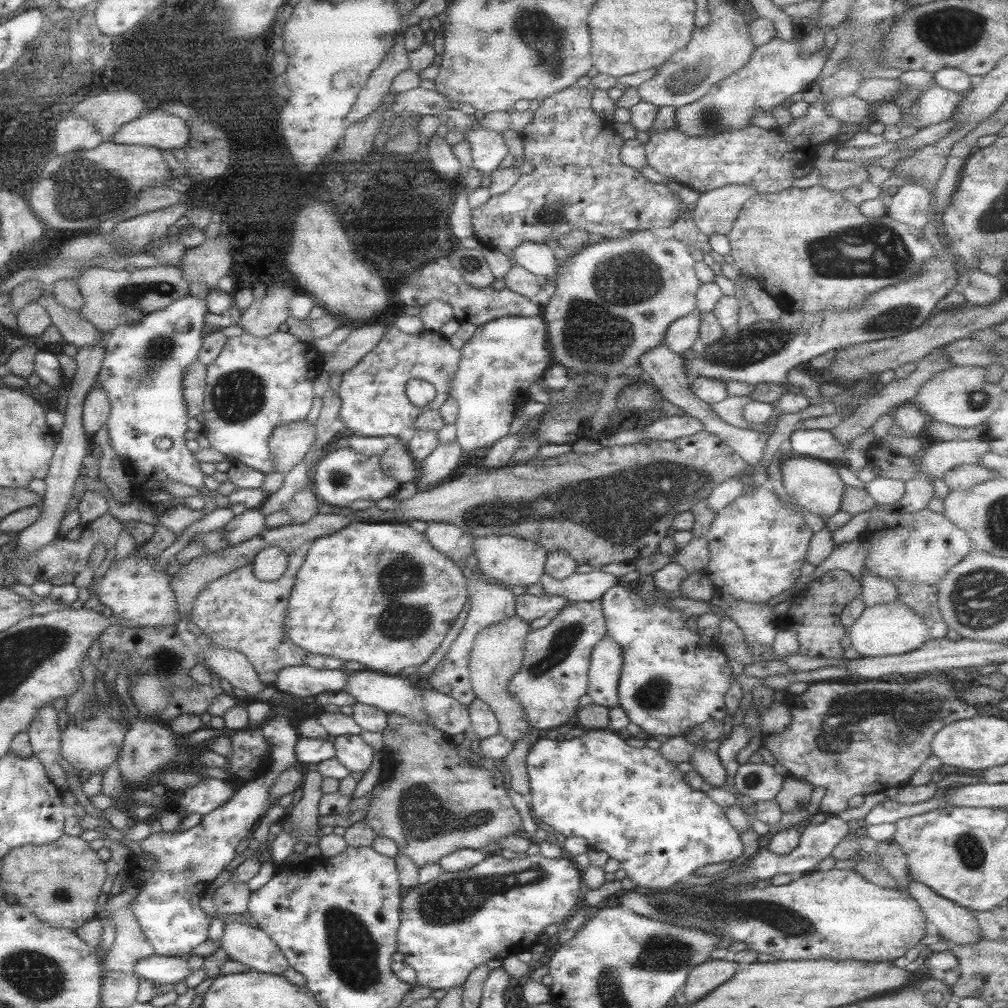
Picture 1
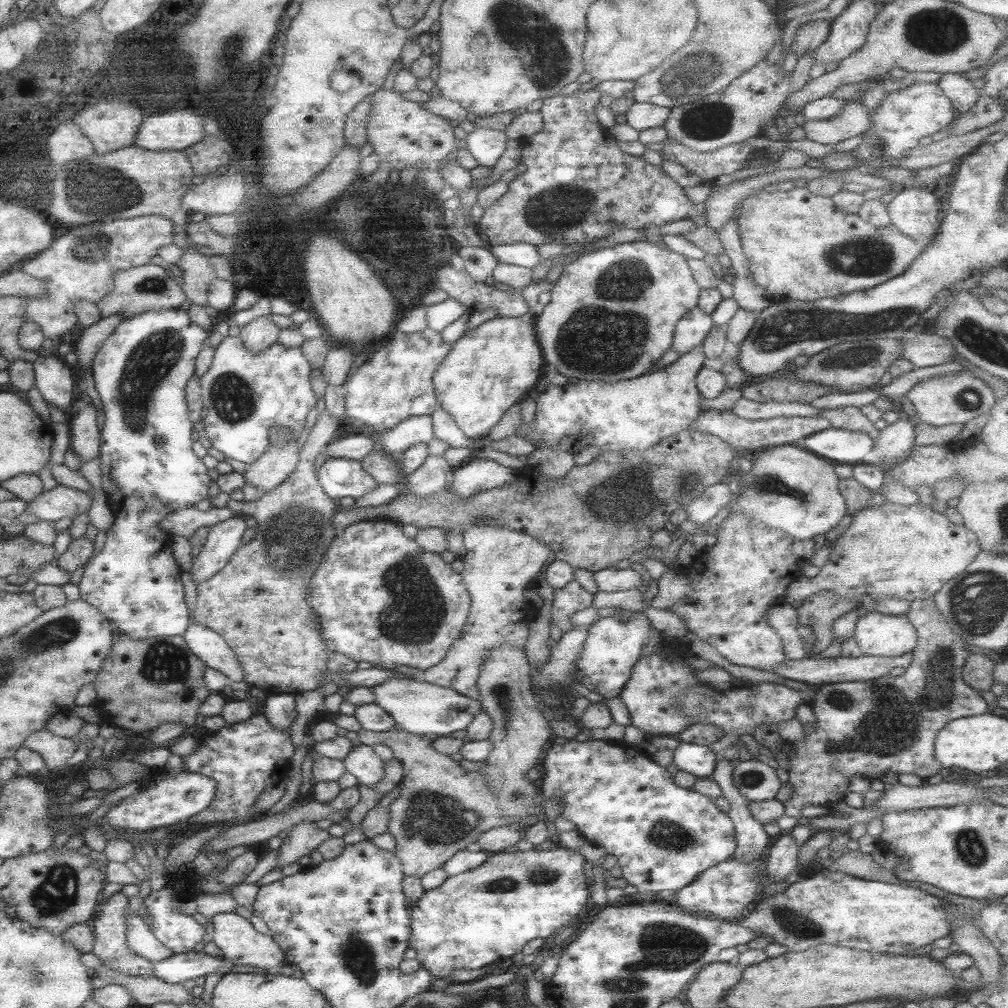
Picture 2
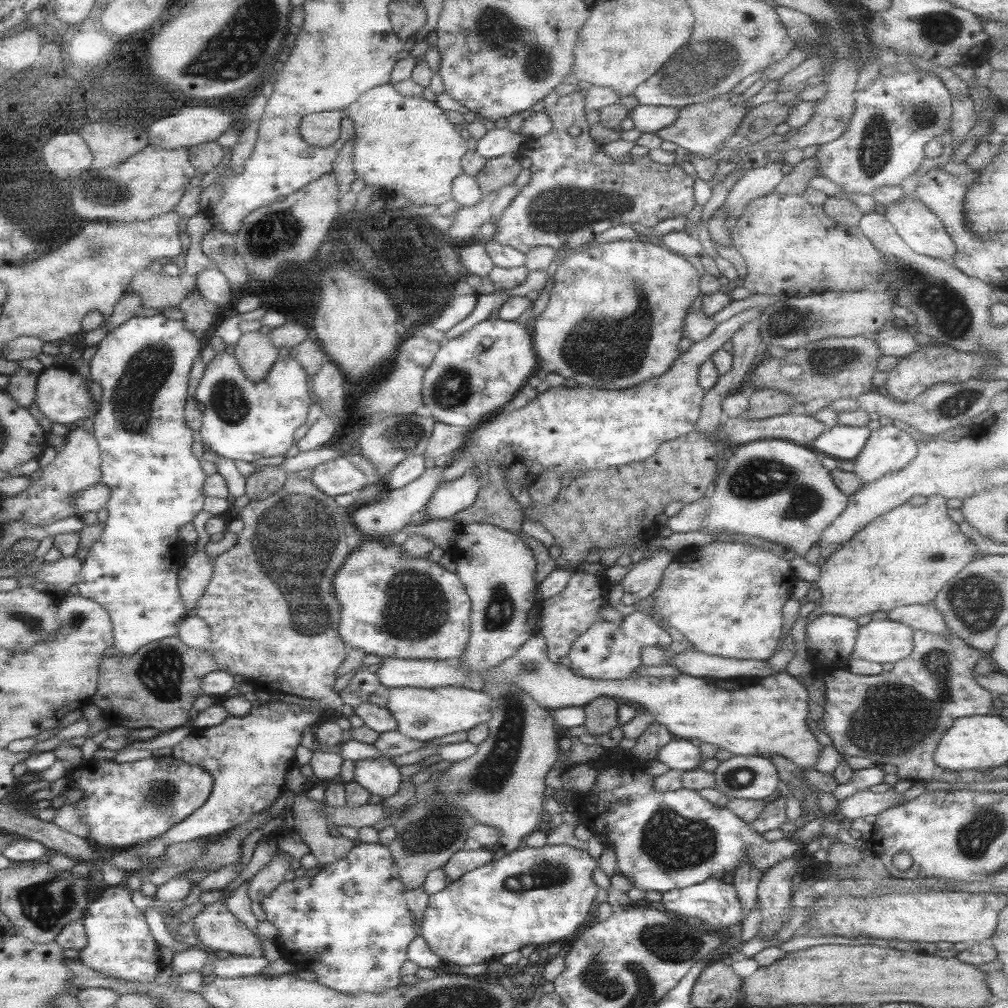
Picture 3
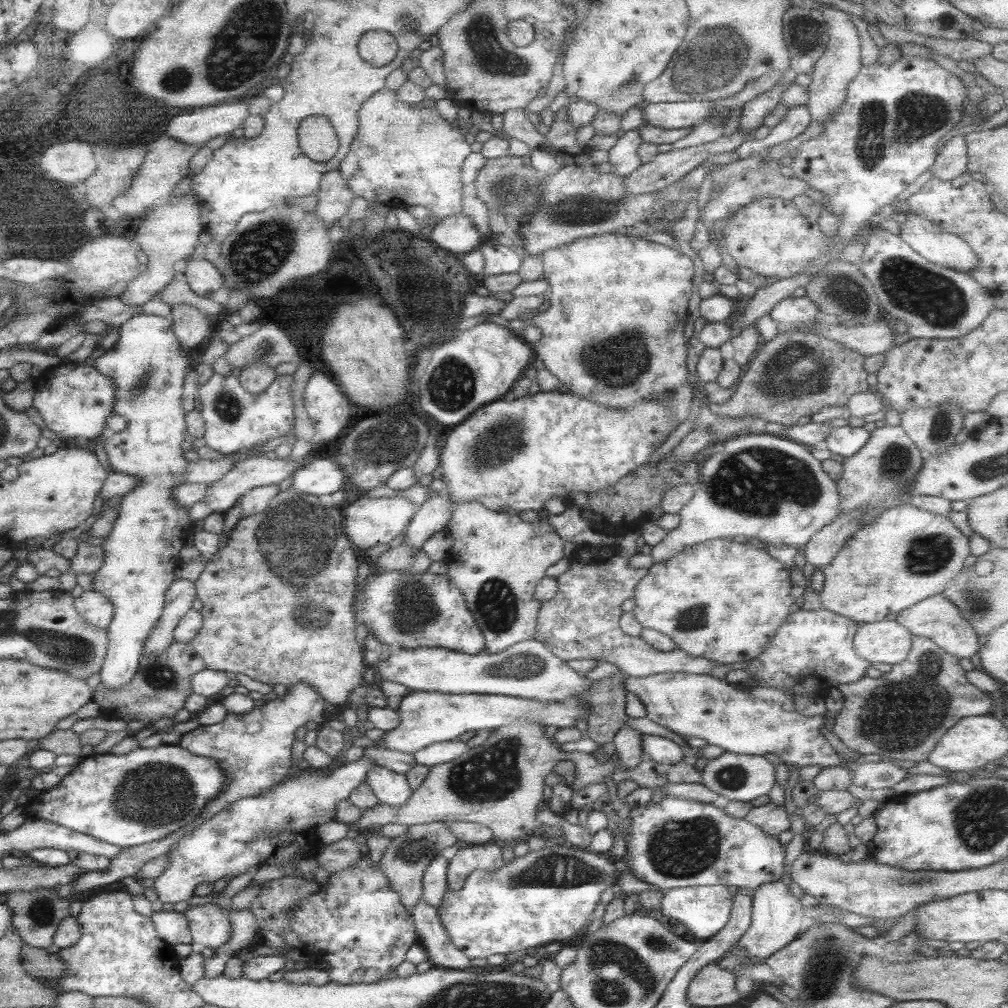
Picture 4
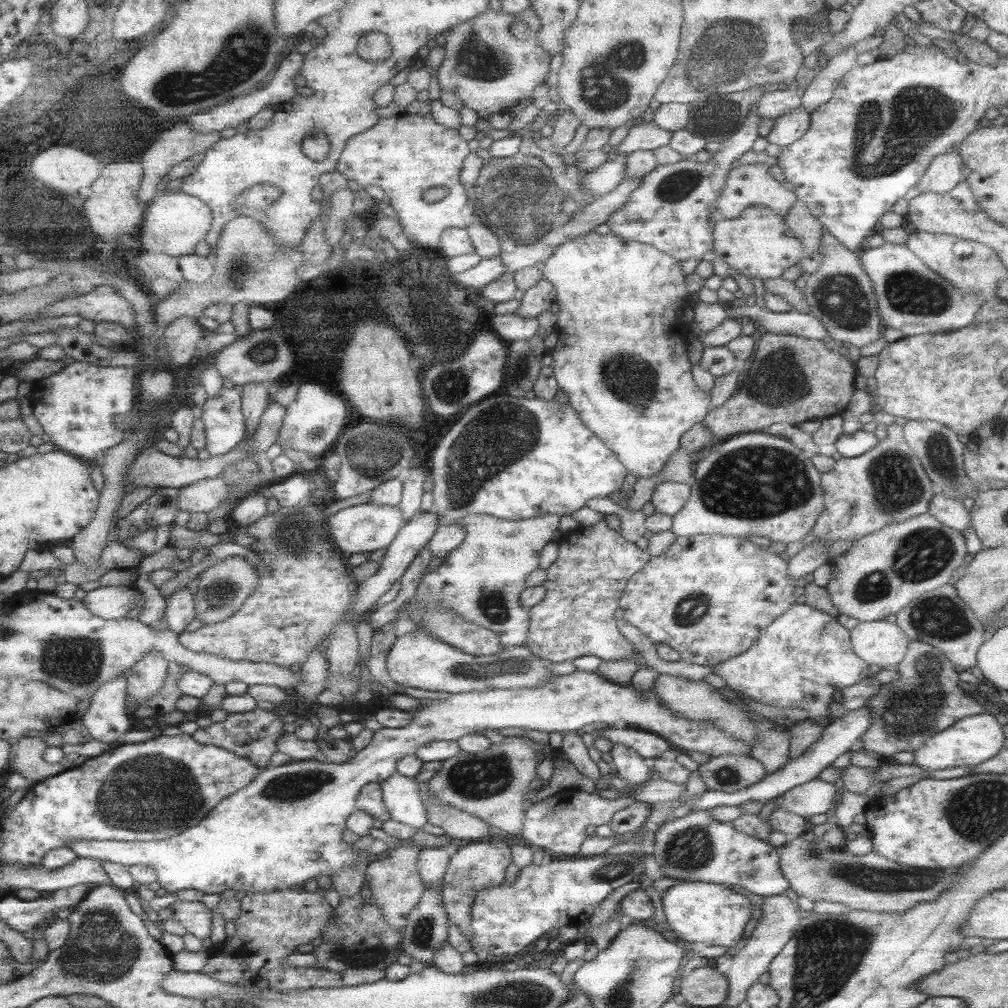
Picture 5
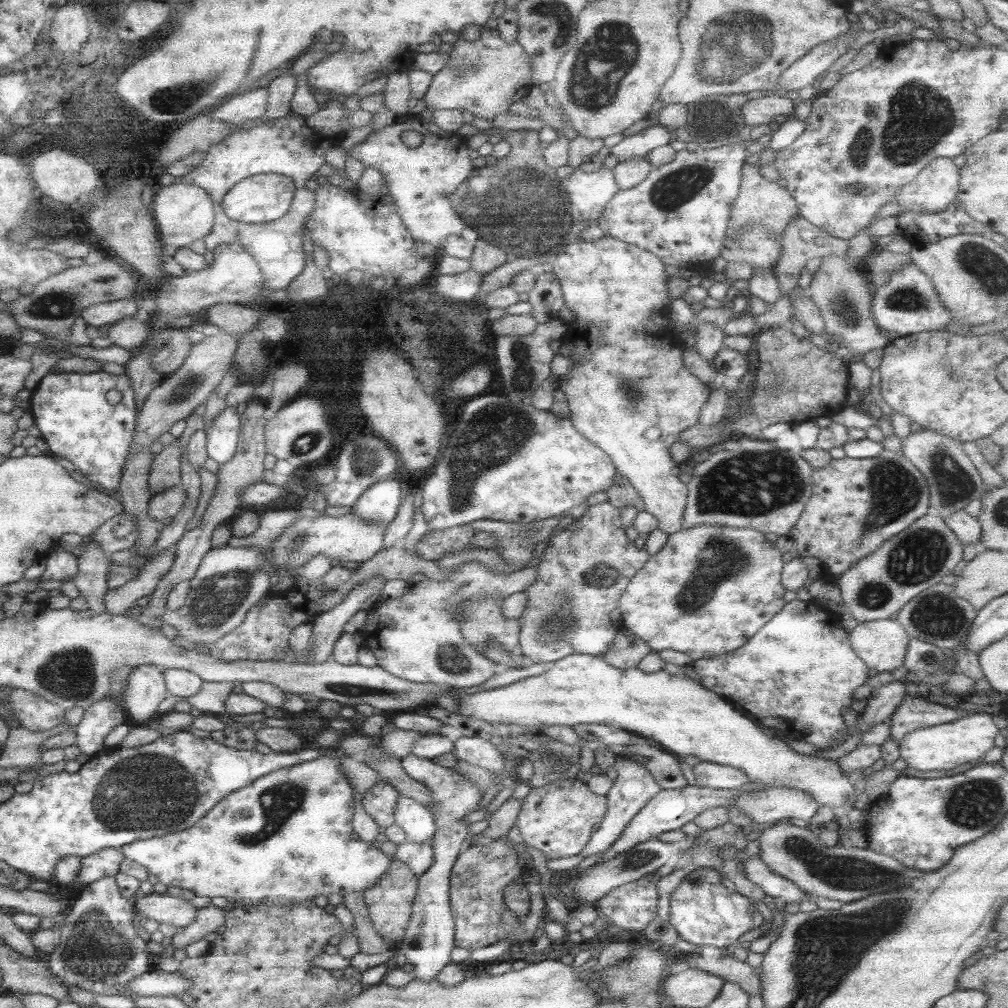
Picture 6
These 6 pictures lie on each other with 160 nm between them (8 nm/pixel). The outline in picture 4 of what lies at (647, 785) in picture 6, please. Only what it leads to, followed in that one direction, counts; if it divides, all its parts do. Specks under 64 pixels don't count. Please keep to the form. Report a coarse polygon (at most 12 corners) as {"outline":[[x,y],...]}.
{"outline":[[624,723],[611,742],[624,768],[645,757],[642,734]]}

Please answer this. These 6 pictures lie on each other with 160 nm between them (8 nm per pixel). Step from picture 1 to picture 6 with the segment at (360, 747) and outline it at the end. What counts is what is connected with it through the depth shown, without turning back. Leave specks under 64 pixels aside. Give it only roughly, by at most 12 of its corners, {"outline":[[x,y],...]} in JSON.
{"outline":[[399,795],[394,825],[406,841],[428,843],[430,810]]}

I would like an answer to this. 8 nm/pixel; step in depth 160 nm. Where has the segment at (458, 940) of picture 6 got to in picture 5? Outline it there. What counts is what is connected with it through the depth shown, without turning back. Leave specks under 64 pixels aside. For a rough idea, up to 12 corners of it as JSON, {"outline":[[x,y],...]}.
{"outline":[[510,843],[460,846],[442,876],[441,908],[467,941],[477,891],[504,882]]}

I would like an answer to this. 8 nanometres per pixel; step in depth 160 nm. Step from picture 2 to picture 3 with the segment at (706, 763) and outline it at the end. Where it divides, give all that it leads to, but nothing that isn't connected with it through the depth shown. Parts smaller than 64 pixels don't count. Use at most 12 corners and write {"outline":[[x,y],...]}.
{"outline":[[672,738],[659,748],[656,759],[671,770],[697,769],[698,746]]}

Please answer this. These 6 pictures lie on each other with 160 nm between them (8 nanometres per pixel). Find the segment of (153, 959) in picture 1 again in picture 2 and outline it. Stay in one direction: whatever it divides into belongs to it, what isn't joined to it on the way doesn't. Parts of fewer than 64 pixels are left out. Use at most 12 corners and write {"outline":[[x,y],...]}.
{"outline":[[203,951],[173,954],[151,965],[151,977],[181,985],[232,964]]}

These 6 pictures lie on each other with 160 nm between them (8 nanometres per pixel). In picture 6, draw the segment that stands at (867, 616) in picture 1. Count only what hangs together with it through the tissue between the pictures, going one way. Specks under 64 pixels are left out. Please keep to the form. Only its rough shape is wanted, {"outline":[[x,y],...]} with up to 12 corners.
{"outline":[[895,619],[858,623],[855,656],[890,673],[903,664],[910,636]]}

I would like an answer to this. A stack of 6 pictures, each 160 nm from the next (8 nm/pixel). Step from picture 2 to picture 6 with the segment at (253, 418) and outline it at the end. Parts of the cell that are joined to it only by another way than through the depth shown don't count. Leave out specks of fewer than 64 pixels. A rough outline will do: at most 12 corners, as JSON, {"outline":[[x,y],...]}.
{"outline":[[225,407],[211,419],[206,456],[228,462],[238,438],[238,414]]}

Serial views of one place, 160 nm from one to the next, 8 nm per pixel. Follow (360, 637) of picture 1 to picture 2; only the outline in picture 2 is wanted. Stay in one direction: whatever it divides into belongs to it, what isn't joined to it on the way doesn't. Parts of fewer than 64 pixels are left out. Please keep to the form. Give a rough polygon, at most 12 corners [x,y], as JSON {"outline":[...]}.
{"outline":[[350,524],[306,601],[328,650],[420,671],[466,623],[459,573]]}

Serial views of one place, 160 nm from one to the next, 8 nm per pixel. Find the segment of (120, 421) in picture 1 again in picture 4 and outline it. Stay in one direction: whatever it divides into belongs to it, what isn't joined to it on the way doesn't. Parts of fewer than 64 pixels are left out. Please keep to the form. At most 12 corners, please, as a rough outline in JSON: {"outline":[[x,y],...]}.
{"outline":[[133,315],[91,364],[116,393],[101,438],[115,504],[89,590],[113,605],[98,672],[133,678],[193,533],[190,366],[168,316]]}

